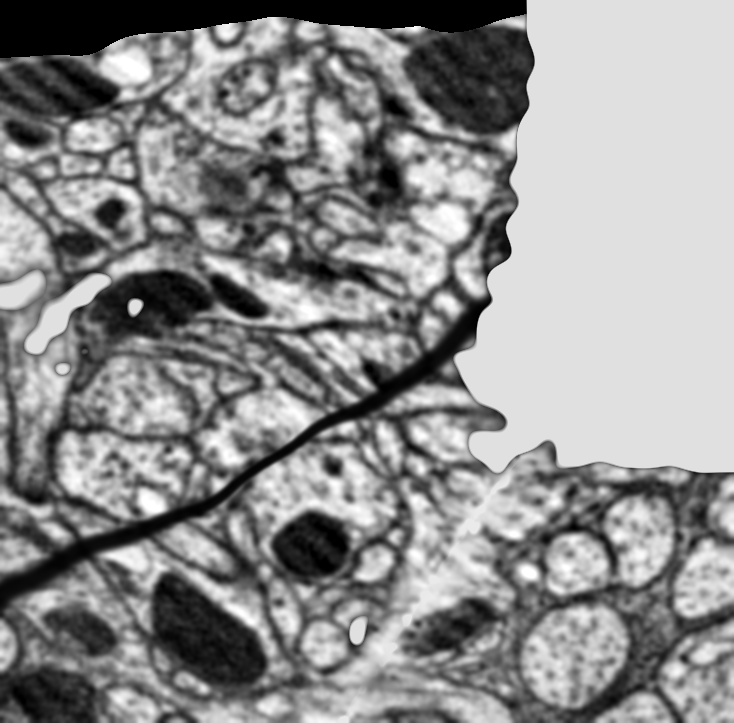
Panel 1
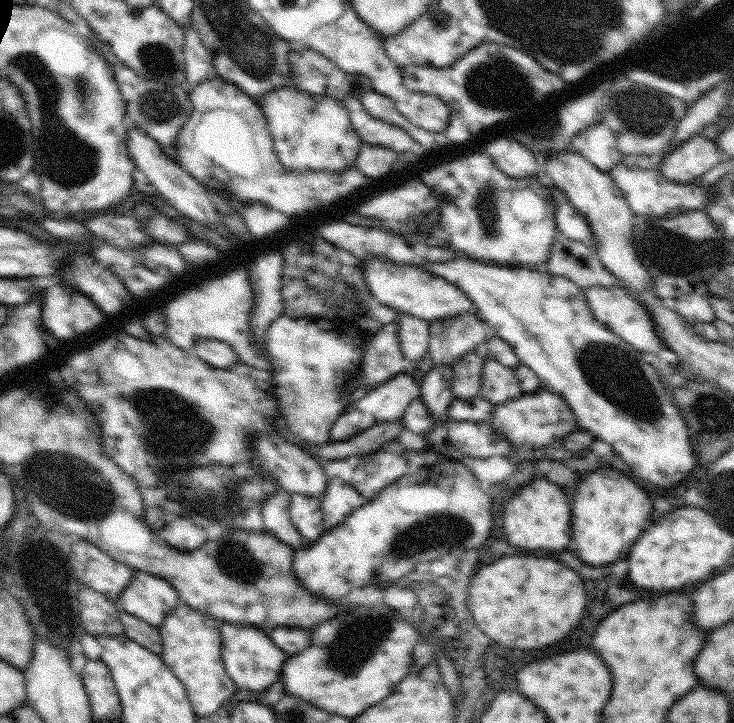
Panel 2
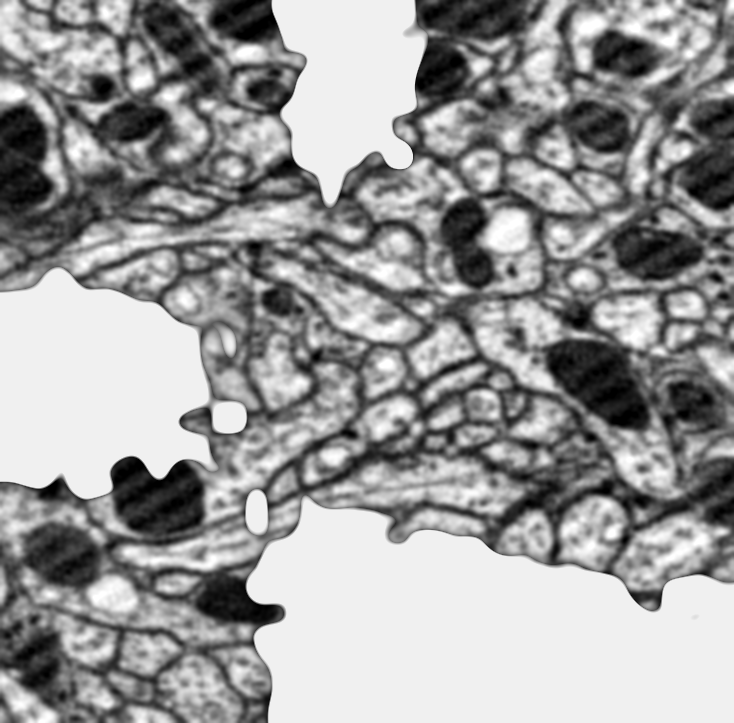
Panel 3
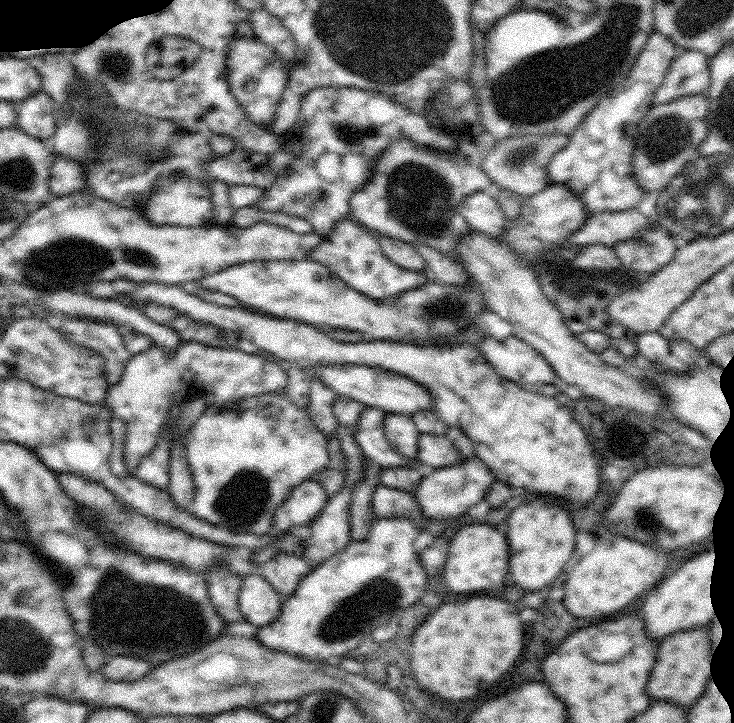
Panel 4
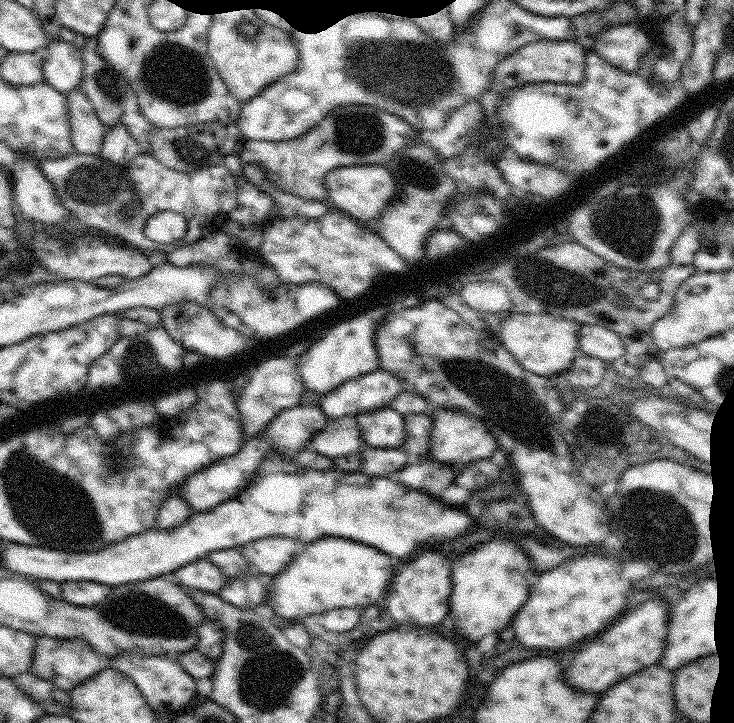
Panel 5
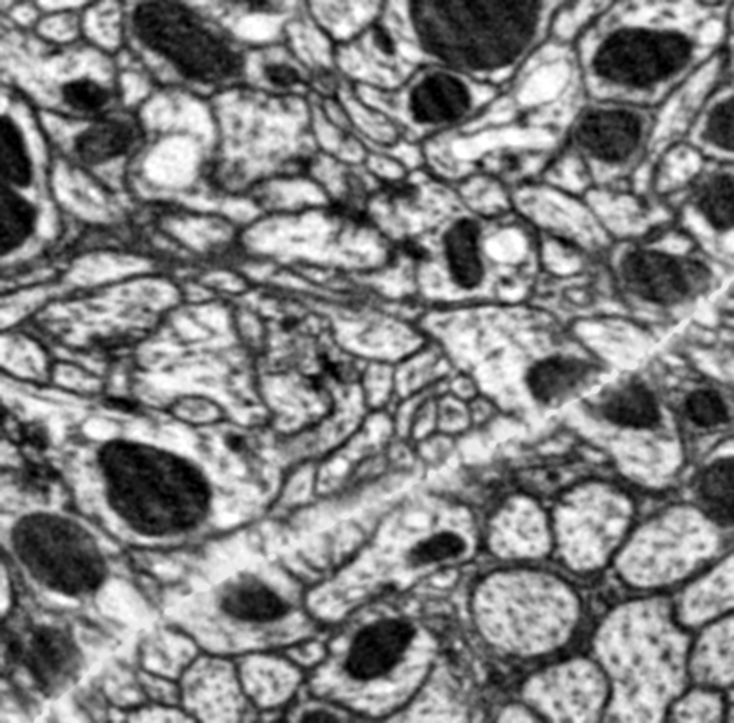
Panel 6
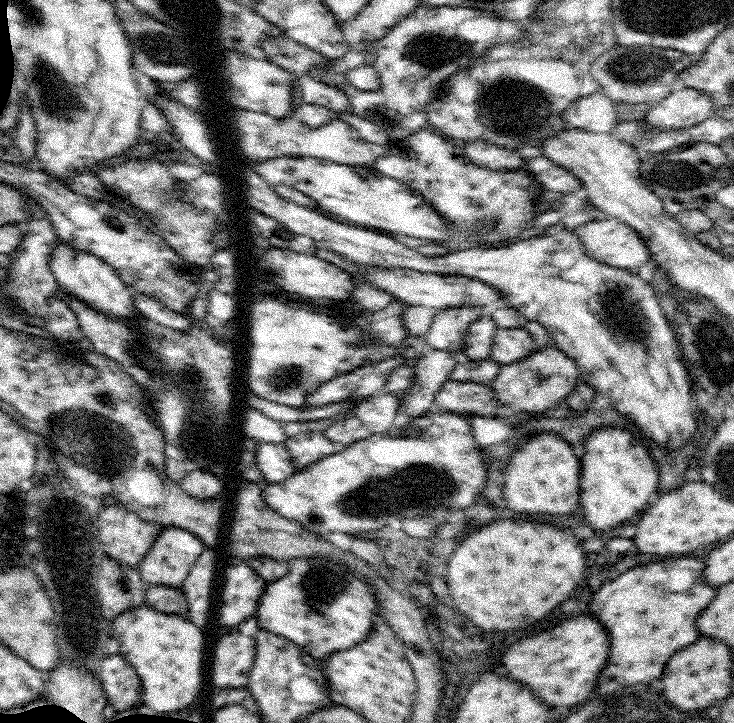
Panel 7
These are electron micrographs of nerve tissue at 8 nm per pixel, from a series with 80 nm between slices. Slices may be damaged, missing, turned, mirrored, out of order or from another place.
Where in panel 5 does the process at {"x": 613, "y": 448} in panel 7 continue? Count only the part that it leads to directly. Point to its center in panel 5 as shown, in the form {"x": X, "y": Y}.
{"x": 490, "y": 583}

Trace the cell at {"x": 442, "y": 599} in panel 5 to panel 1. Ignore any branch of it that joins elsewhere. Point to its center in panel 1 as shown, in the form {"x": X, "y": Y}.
{"x": 578, "y": 562}

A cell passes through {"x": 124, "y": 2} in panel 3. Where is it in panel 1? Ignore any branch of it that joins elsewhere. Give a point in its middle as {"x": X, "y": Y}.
{"x": 121, "y": 166}

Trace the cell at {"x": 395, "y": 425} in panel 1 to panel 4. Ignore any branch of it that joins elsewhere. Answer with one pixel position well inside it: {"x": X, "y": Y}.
{"x": 321, "y": 413}

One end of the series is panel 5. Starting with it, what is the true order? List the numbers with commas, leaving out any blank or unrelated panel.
5, 3, 6, 2, 7, 4, 1

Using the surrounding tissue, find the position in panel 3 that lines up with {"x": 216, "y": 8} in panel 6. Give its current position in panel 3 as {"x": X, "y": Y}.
{"x": 217, "y": 27}

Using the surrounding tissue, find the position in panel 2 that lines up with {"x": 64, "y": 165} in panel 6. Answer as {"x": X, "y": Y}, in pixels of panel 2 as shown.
{"x": 134, "y": 118}

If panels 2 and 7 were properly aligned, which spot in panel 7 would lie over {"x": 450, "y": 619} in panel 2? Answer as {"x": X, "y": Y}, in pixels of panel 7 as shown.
{"x": 423, "y": 594}

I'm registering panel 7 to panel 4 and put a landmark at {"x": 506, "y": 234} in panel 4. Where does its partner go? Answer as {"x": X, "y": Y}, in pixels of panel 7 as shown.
{"x": 618, "y": 135}

